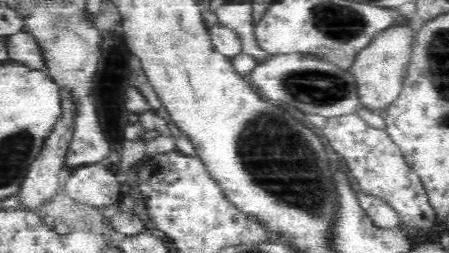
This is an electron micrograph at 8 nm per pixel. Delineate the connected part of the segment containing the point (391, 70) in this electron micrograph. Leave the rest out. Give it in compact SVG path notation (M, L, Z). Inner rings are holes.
M412 28L386 30L353 60L348 69L357 84L359 108L382 114L382 110L388 109L400 96L413 32Z

